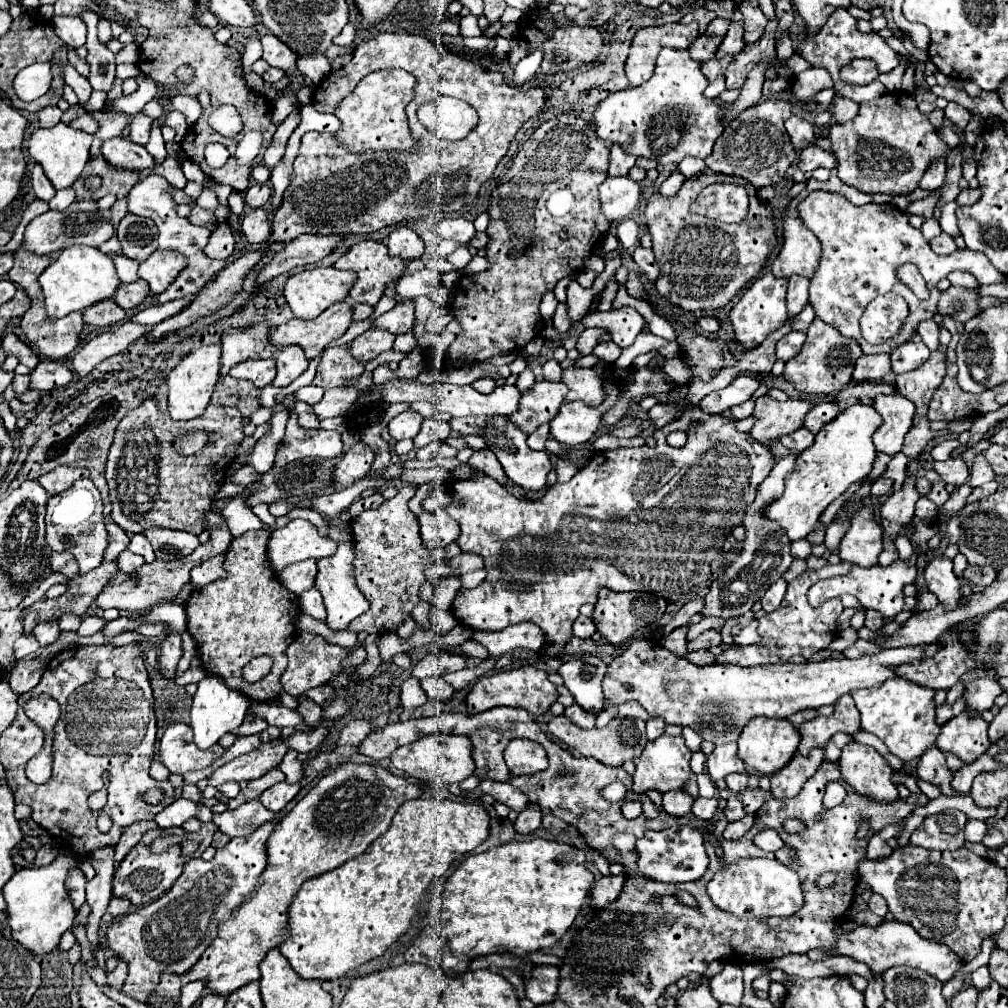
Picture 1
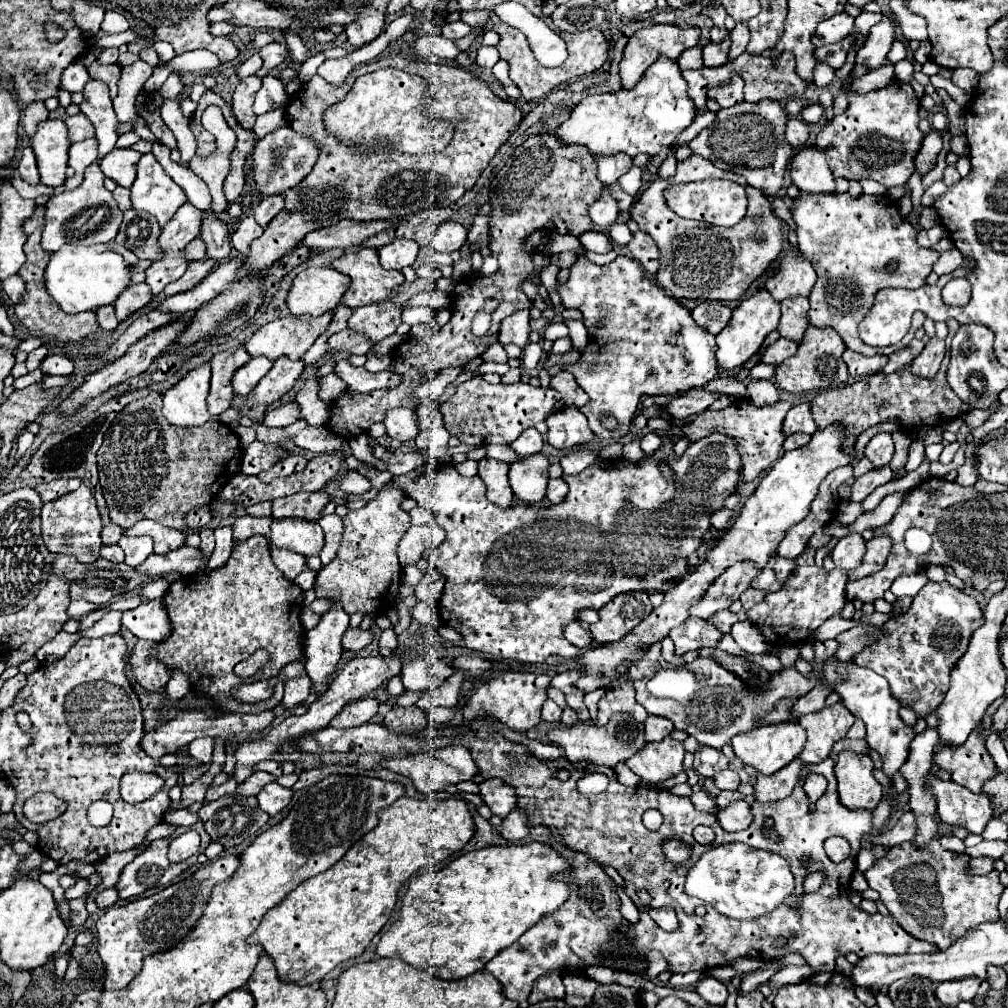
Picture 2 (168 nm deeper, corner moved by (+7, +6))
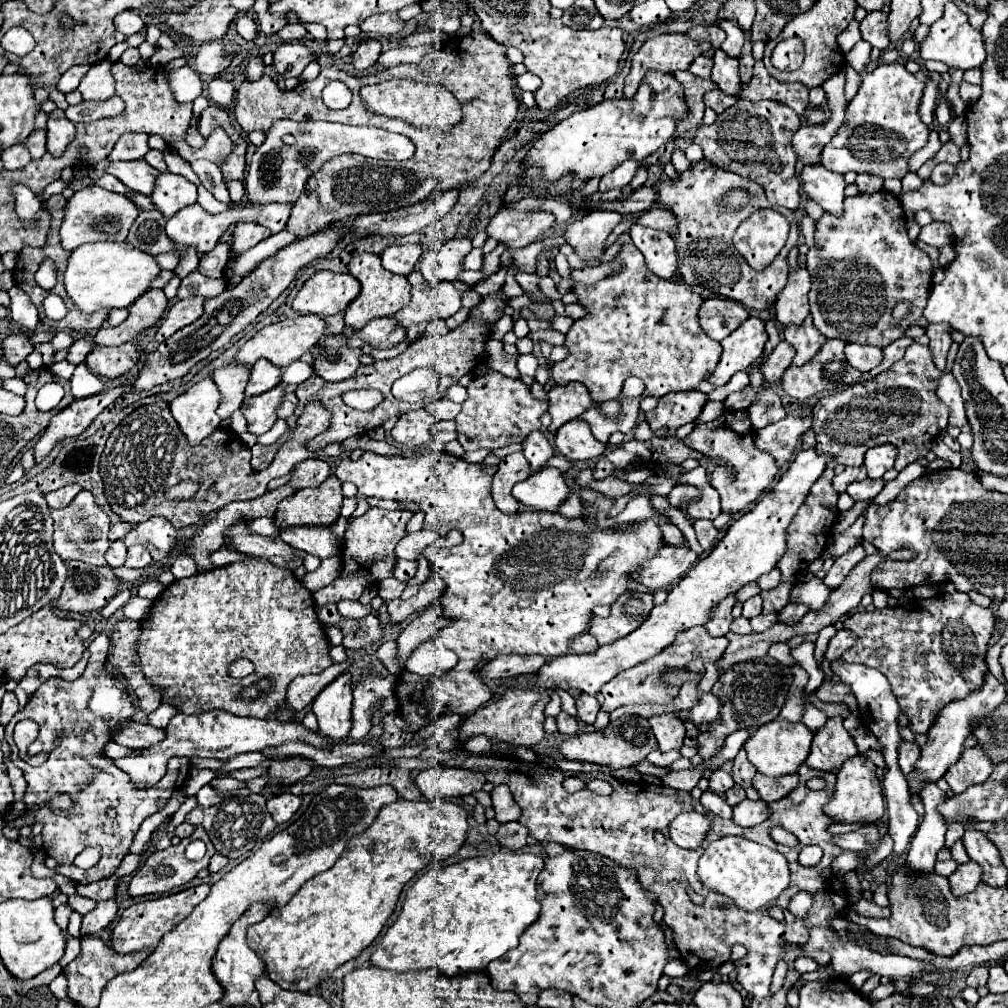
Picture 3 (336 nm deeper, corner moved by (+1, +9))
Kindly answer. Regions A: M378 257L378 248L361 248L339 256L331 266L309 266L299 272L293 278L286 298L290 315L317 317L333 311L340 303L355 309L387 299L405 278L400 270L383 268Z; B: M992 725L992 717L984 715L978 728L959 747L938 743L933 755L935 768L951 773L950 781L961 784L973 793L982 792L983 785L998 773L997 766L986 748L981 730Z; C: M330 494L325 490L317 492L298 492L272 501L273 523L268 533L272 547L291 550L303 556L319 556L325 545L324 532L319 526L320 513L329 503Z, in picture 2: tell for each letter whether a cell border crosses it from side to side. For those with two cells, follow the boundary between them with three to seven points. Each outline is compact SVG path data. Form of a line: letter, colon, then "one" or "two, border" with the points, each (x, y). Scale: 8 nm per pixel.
A: two, border (331, 267), (344, 273), (349, 278), (349, 285), (341, 297), (342, 302)
B: one
C: two, border (273, 518), (298, 517), (317, 521)

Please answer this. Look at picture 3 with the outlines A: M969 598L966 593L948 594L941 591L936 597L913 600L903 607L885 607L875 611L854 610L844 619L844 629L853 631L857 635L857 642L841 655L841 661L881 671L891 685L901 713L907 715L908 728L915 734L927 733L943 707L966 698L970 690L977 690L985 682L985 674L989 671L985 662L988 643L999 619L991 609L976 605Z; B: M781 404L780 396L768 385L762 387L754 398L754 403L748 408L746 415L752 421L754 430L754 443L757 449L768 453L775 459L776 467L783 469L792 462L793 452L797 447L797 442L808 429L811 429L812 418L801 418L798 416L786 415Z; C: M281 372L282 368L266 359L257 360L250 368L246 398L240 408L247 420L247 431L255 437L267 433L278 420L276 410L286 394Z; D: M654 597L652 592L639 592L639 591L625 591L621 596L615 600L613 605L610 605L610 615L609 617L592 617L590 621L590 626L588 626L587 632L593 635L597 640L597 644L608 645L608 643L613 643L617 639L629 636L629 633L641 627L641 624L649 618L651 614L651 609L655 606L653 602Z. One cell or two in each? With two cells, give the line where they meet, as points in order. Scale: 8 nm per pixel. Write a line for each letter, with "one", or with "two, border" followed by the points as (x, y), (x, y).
A: one
B: two, border (786, 415), (782, 419), (765, 425), (754, 432)
C: two, border (282, 382), (269, 390), (246, 398)
D: one

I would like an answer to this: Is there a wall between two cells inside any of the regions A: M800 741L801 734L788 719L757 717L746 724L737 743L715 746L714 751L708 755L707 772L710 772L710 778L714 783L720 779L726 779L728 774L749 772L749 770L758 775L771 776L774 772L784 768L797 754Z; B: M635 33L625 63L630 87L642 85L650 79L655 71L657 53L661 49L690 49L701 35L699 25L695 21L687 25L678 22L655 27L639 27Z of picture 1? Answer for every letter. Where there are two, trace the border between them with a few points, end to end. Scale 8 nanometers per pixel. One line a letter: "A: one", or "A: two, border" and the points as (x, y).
A: two, border (737, 743), (738, 757), (748, 770)
B: one

